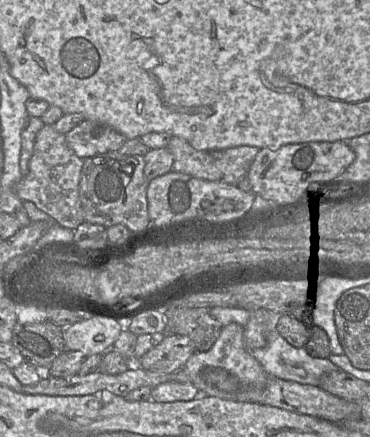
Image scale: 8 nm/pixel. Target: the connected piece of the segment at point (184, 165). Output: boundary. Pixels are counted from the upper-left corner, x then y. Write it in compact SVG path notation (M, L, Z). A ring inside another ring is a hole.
M171 136L167 148L173 155L173 171L204 180L222 181L231 185L236 185L240 179L247 175L252 162L259 152L259 148L248 145L222 150L197 150L184 138L178 136Z

